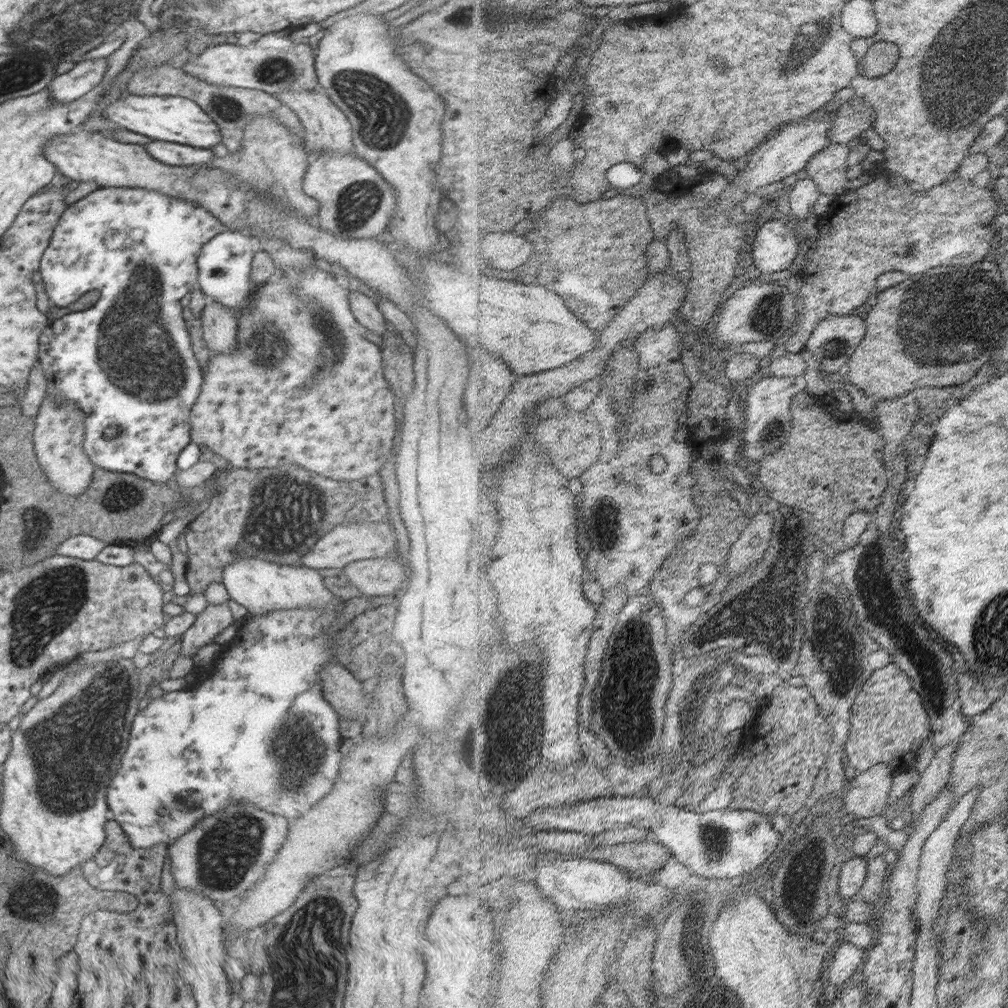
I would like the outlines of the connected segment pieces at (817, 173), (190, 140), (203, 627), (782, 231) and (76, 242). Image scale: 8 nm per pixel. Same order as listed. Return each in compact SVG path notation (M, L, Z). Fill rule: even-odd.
M833 143L812 160L806 168L807 176L812 177L826 195L836 199L848 191L851 152L851 145Z
M125 93L116 102L103 110L103 115L118 127L124 127L136 134L147 136L151 141L163 141L175 144L212 150L222 141L221 130L212 120L208 110L193 100L181 96L144 96Z
M227 602L217 605L208 604L196 617L194 625L180 637L182 638L180 656L192 658L202 646L210 644L218 634L235 621Z
M770 220L758 231L752 252L760 270L788 270L794 266L794 260L800 254L800 238L795 225L782 220Z
M110 186L108 188L101 187L84 196L76 204L66 207L62 216L60 216L60 220L56 223L52 236L50 237L49 245L45 248L39 265L42 282L44 282L50 304L54 302L56 306L70 306L82 294L92 292L92 290L100 292L100 297L96 300L96 304L88 308L88 310L72 312L70 316L68 314L66 316L62 314L62 316L55 316L50 319L49 325L42 331L40 338L38 338L38 362L42 368L42 374L46 376L46 382L48 382L48 385L46 385L46 398L72 402L72 404L76 404L76 408L80 408L80 412L84 412L86 420L84 420L85 437L83 440L83 449L94 466L105 468L104 470L110 472L124 472L130 475L137 475L148 481L160 483L160 485L174 483L177 474L176 459L178 458L178 454L191 443L190 414L192 412L192 406L194 406L196 400L198 400L198 396L200 396L204 380L201 367L191 348L190 335L188 329L186 329L180 300L188 292L198 287L197 258L203 244L206 244L213 236L226 230L228 228L224 224L221 224L211 212L208 212L203 206L195 204L195 202L191 202L185 198L166 196L163 192L158 192L157 190L148 190L147 188L118 188L117 186ZM112 425L120 426L122 428L122 434L115 439L106 439L104 437L104 430Z

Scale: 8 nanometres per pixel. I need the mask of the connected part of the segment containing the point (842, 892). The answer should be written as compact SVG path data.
M852 857L843 864L840 872L839 895L847 904L847 899L854 899L867 884L869 863L866 857Z

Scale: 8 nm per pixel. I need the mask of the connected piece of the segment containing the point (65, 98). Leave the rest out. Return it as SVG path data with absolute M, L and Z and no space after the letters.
M98 57L77 61L75 67L62 75L55 75L48 86L51 99L67 103L98 86L108 70L108 57Z

